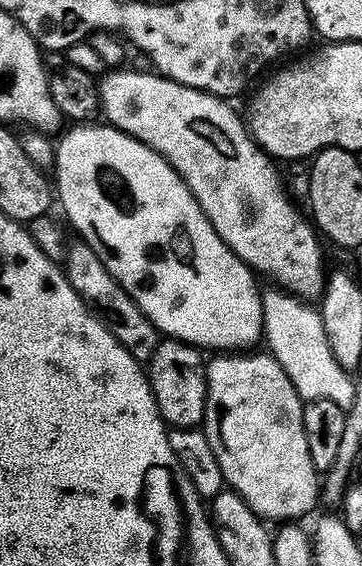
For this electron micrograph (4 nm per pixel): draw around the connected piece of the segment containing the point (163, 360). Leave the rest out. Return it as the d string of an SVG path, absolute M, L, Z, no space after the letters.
M164 337L157 344L157 352L153 352L151 361L146 363L145 369L151 391L157 400L157 408L168 427L176 430L194 430L202 427L203 413L207 407L207 371L205 369L204 351L197 346L190 346L188 342Z

